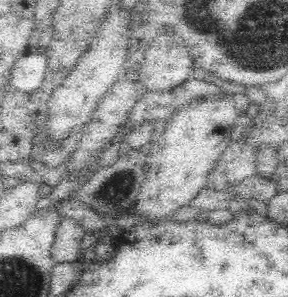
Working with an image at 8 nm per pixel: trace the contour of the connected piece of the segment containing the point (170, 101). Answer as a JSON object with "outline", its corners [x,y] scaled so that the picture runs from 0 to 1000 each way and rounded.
{"outline":[[[667,259],[649,279],[622,286],[611,300],[566,310],[500,306],[493,333],[479,340],[455,380],[448,407],[431,418],[441,431],[483,421],[503,404],[524,411],[587,401],[628,364],[653,364],[691,347],[747,347],[753,333],[809,340],[816,320],[781,313],[747,279],[705,273],[698,259]]]}

